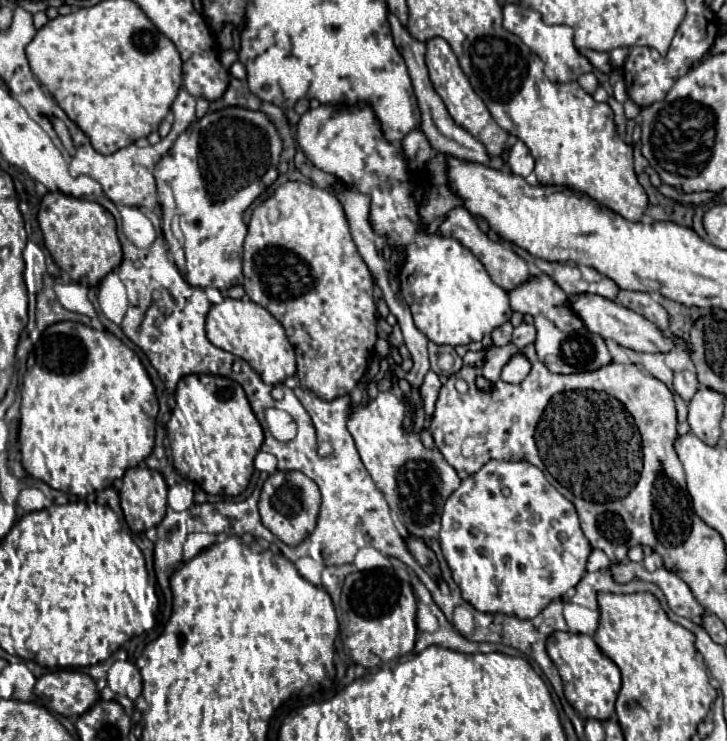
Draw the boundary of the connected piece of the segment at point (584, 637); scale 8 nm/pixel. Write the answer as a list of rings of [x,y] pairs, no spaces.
[[[554,632],[546,640],[546,650],[560,672],[560,678],[564,682],[564,696],[574,706],[574,710],[584,720],[610,718],[610,714],[614,714],[614,702],[620,690],[620,670],[606,654],[600,652],[596,642],[588,634]]]

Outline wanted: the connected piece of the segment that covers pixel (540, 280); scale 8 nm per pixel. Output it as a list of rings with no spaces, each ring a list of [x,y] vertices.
[[[538,274],[526,280],[524,284],[518,284],[510,292],[510,306],[516,312],[532,314],[534,326],[536,326],[536,352],[538,358],[546,364],[546,368],[554,374],[574,374],[574,372],[588,372],[598,370],[600,366],[606,366],[612,358],[604,344],[604,338],[594,336],[570,308],[566,308],[568,296],[558,288],[554,280],[550,280],[548,274]]]

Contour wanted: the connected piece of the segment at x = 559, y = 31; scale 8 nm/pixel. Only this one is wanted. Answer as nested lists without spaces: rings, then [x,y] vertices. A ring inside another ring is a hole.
[[[506,4],[504,6],[504,28],[508,32],[514,32],[534,54],[540,56],[540,60],[544,62],[544,74],[550,82],[572,82],[580,74],[592,70],[590,60],[582,56],[578,48],[574,46],[574,30],[570,26],[548,26],[544,24],[542,16],[534,12],[532,8]]]

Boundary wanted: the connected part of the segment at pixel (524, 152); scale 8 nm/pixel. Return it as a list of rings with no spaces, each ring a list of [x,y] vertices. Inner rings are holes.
[[[516,142],[512,148],[510,148],[510,156],[508,156],[508,164],[512,168],[514,174],[518,176],[528,176],[532,170],[534,170],[534,158],[528,150],[528,146],[524,142]]]

